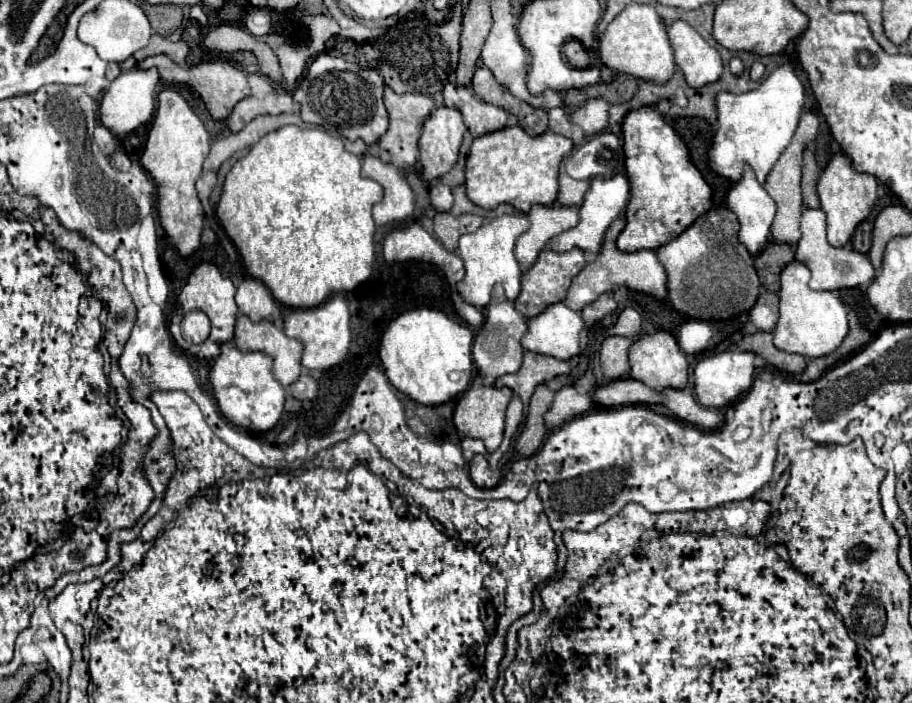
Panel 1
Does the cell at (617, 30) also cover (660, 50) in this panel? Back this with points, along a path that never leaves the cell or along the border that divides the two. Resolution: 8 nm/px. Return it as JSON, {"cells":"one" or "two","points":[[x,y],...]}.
{"cells":"one","points":[[638,40]]}

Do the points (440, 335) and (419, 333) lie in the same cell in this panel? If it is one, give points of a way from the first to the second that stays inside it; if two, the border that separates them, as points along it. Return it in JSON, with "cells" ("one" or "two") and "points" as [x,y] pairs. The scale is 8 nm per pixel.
{"cells":"one","points":[[429,334]]}

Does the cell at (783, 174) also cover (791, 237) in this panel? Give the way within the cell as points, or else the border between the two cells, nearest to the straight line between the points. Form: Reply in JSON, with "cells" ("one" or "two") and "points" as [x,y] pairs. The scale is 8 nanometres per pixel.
{"cells":"one","points":[[791,205]]}

